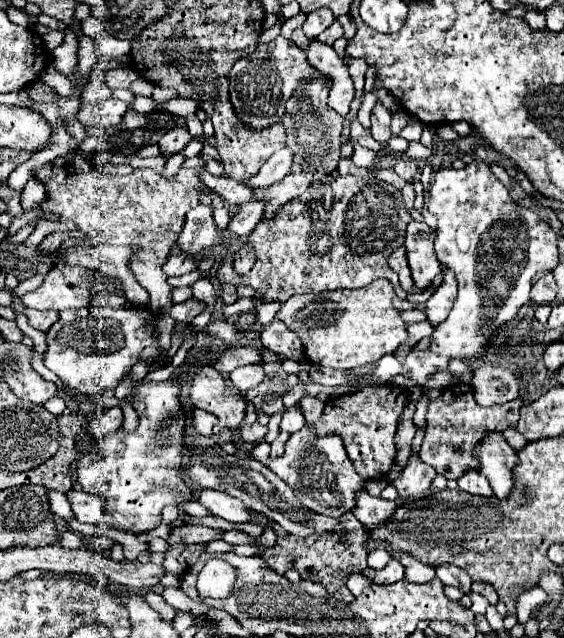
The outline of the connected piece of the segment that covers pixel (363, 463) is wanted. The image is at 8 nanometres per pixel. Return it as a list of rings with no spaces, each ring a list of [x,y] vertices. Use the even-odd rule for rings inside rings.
[[[383,384],[383,386],[367,386],[359,392],[345,394],[343,398],[329,400],[325,404],[323,420],[315,424],[317,434],[327,434],[327,432],[337,432],[343,438],[345,450],[359,472],[361,478],[381,478],[383,474],[389,472],[389,468],[395,462],[395,430],[399,424],[399,416],[405,410],[405,400],[403,400],[403,388],[393,386],[393,384]]]

